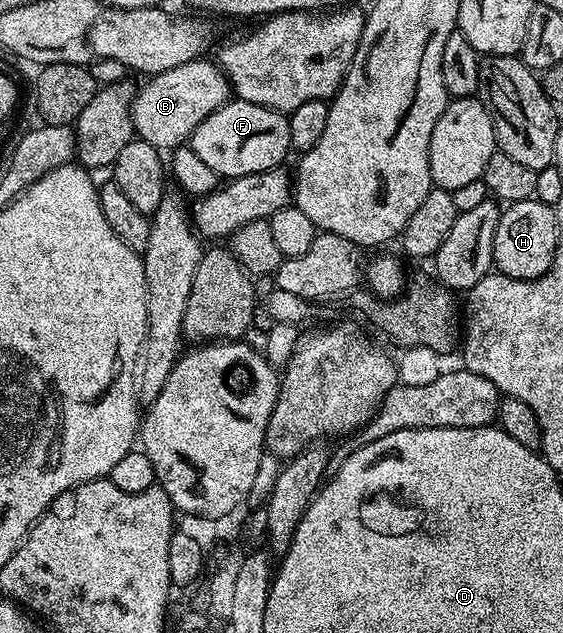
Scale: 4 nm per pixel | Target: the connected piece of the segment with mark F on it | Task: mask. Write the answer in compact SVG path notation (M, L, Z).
M230 100L224 106L220 106L199 128L195 128L191 139L193 151L208 164L222 179L239 178L249 173L267 172L268 169L280 167L285 161L284 158L291 154L289 144L289 119L286 115L280 114L278 110L268 110L266 106Z

